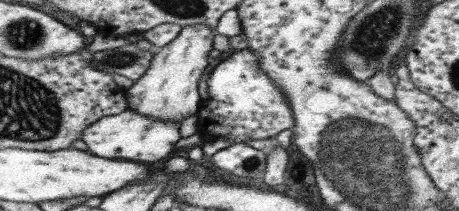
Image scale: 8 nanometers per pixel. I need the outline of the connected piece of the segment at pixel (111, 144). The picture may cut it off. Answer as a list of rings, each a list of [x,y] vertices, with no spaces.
[[[129,107],[118,115],[104,117],[88,127],[82,141],[86,143],[88,151],[106,159],[156,163],[172,157],[180,139],[180,122],[152,118]]]

